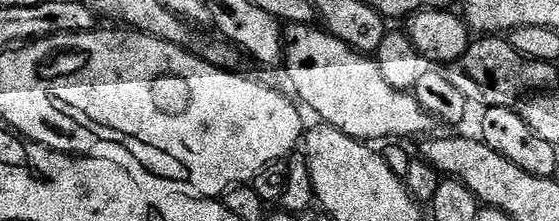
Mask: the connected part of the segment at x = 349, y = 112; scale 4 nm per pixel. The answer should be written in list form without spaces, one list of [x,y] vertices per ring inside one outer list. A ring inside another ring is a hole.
[[[286,24],[283,29],[283,44],[283,69],[289,72],[296,100],[306,110],[309,108],[324,124],[343,131],[343,135],[366,143],[403,139],[399,137],[424,138],[434,132],[432,129],[435,118],[423,111],[423,107],[419,107],[412,92],[404,93],[391,87],[391,83],[383,79],[379,63],[372,56],[356,53],[351,47],[347,47],[347,43],[313,25]]]

